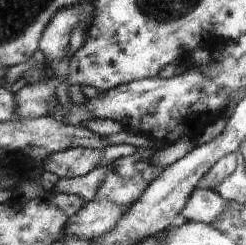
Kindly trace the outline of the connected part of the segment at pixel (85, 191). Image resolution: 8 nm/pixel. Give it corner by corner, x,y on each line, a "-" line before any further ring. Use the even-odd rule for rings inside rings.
94,167
89,173
76,178
59,178
53,192
82,197
86,202
95,200
97,190
105,177
106,167

